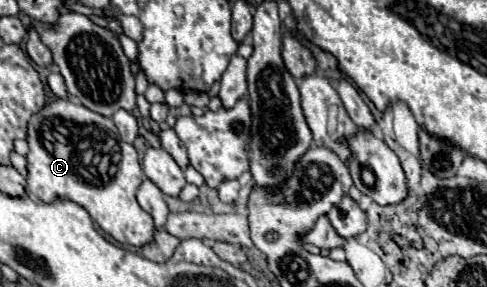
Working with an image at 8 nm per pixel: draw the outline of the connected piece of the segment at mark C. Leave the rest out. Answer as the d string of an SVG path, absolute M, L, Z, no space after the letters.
M56 99L48 103L40 113L36 113L28 125L28 195L40 197L44 203L52 203L52 199L68 199L84 207L90 217L100 225L104 233L114 237L122 245L144 247L152 243L156 225L152 223L152 215L148 215L136 201L136 189L144 181L144 171L138 161L138 153L130 143L124 143L116 131L112 119L86 109L80 103L70 99Z

